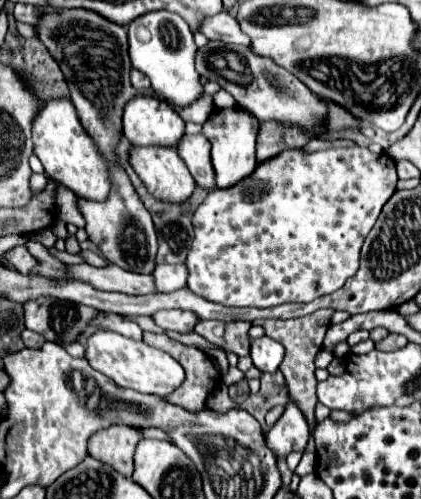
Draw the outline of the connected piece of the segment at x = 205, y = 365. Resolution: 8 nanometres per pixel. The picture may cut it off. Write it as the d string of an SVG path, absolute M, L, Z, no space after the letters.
M143 332L143 342L159 350L165 350L173 358L177 358L177 362L185 368L185 374L187 374L185 382L165 400L169 400L171 404L183 406L191 412L201 410L205 406L207 396L215 390L215 386L221 380L219 372L215 370L213 362L205 356L205 352L199 348L185 346L169 338L167 334L155 334L155 332Z

